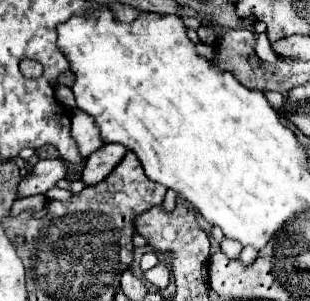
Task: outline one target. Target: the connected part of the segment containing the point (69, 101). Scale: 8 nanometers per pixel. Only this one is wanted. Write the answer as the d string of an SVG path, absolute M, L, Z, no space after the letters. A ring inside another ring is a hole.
M57 85L57 87L55 87L55 97L57 97L57 101L59 101L63 107L75 109L75 97L73 97L73 93L71 93L69 87Z

